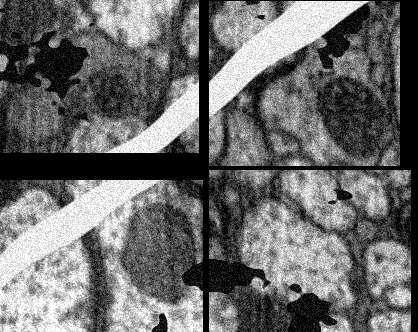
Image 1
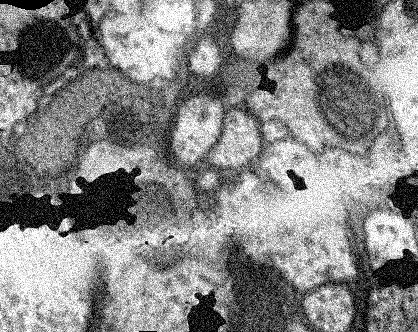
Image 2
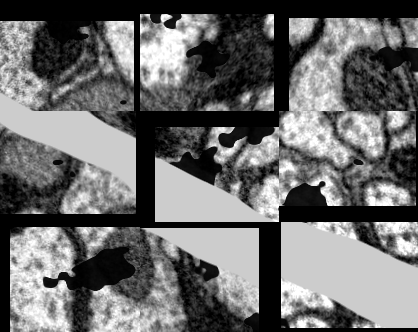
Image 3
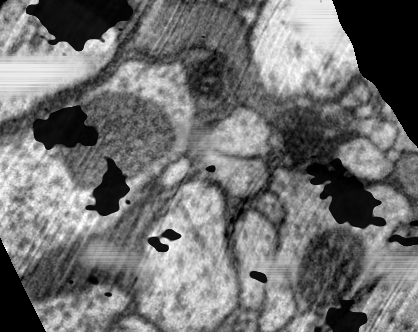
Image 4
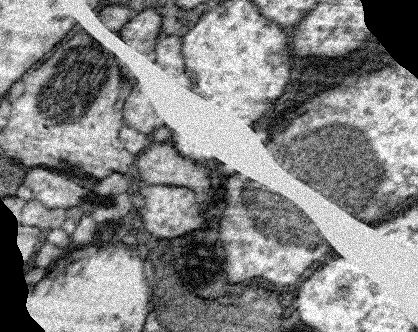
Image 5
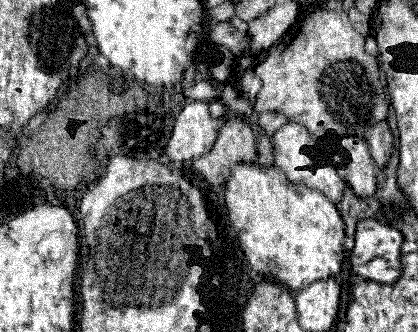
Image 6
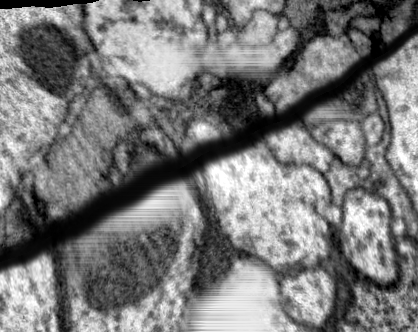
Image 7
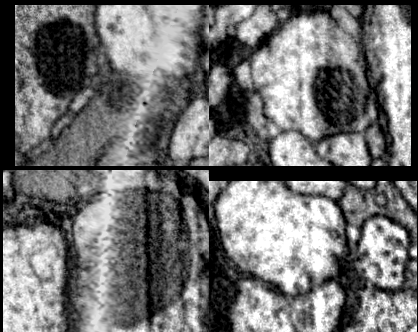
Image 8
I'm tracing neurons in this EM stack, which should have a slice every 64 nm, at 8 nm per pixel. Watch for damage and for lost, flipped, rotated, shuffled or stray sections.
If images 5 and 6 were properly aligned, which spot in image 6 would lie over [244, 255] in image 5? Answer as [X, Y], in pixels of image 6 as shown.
[127, 168]

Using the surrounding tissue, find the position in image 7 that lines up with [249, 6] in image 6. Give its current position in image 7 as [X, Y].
[252, 29]

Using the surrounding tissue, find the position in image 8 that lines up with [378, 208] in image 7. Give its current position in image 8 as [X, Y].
[396, 236]

